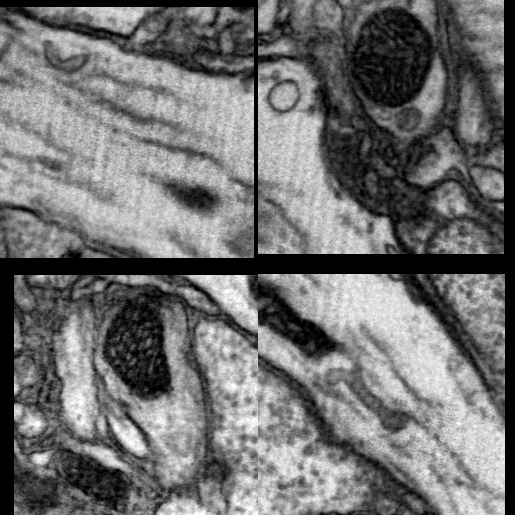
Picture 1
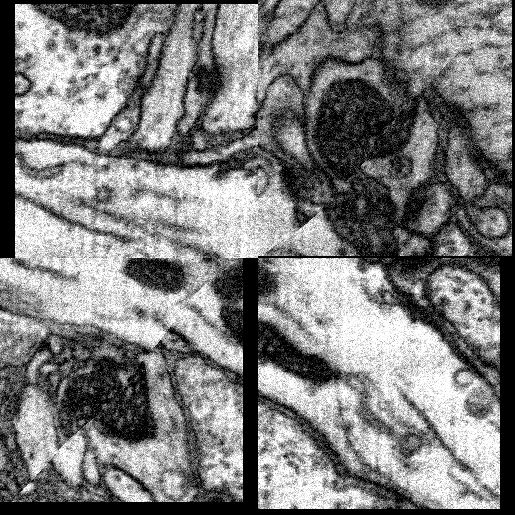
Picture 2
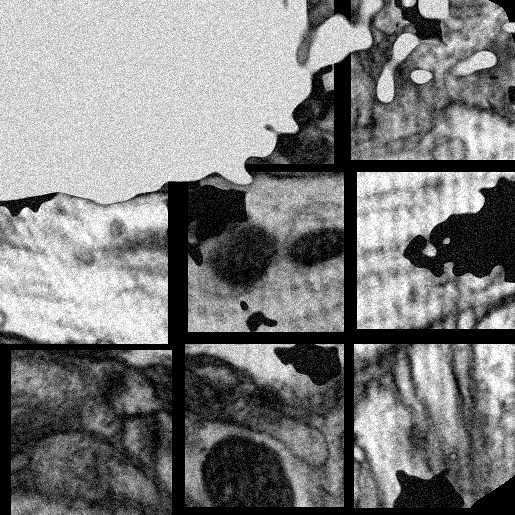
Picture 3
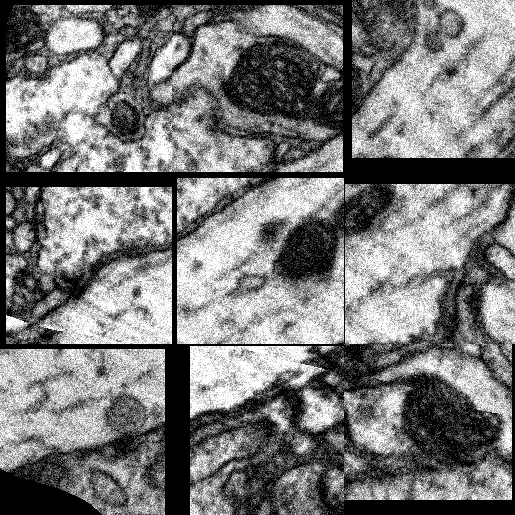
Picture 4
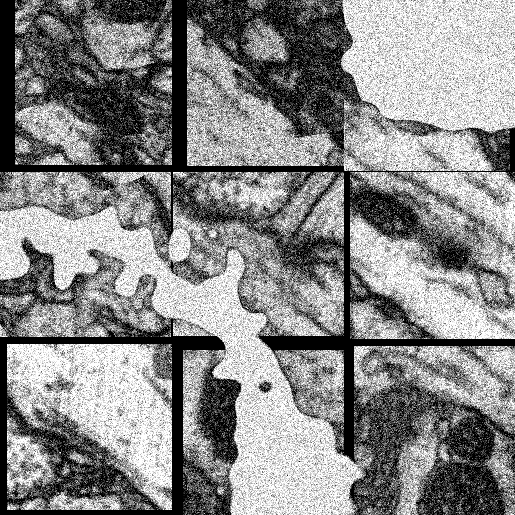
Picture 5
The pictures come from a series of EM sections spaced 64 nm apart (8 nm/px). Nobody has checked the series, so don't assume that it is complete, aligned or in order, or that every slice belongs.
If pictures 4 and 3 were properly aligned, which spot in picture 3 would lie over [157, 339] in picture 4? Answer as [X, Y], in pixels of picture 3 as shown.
[48, 262]

